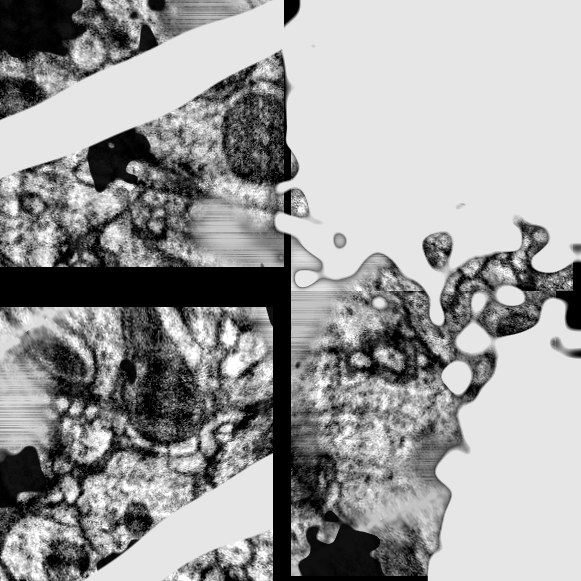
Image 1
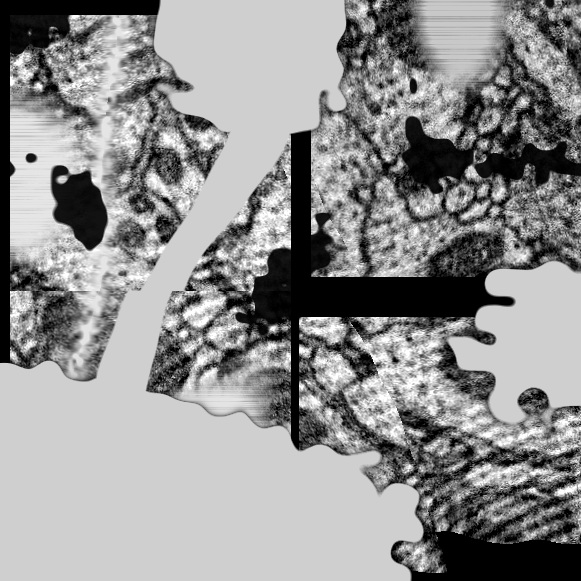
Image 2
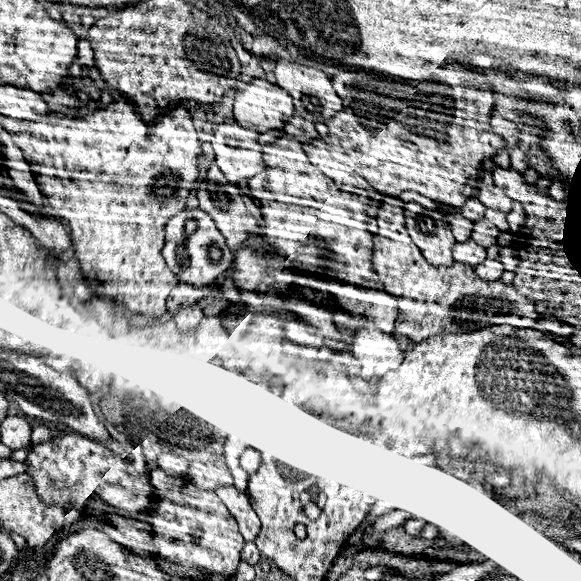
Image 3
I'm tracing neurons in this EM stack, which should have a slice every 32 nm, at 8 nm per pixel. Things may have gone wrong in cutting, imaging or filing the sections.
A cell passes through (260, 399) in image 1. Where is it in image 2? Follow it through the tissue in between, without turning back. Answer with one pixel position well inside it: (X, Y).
(230, 332)

